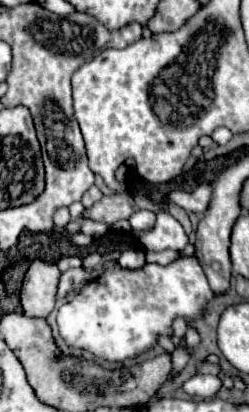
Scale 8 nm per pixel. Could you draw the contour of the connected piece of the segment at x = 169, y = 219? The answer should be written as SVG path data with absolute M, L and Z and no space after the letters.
M165 209L157 211L157 221L149 231L135 231L135 237L143 245L145 251L165 251L175 249L183 251L187 245L187 235L181 223Z

